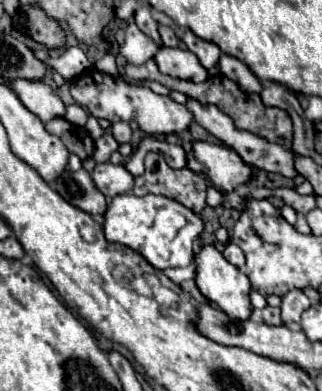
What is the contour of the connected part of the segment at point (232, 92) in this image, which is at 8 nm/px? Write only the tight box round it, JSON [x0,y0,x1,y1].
[124,59,292,149]

